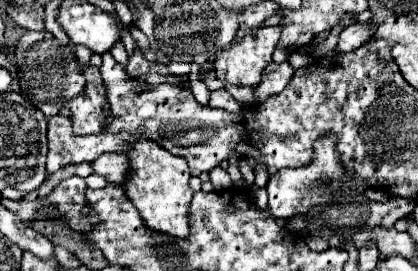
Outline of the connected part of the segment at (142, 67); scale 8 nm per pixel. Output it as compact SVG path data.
M136 46L136 50L128 56L126 72L130 76L146 76L146 74L166 74L166 66L158 62L148 62L142 48Z

